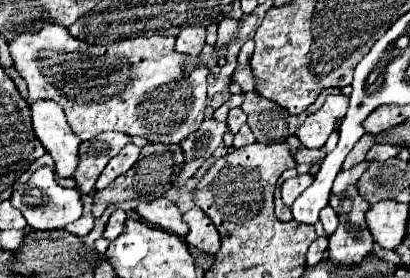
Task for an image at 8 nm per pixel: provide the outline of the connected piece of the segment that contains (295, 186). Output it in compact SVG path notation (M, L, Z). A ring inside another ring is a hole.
M297 174L297 176L289 178L289 180L285 180L285 182L281 184L281 198L283 198L283 202L285 202L287 206L291 206L293 200L295 200L311 182L313 182L313 176L311 176L311 174Z

